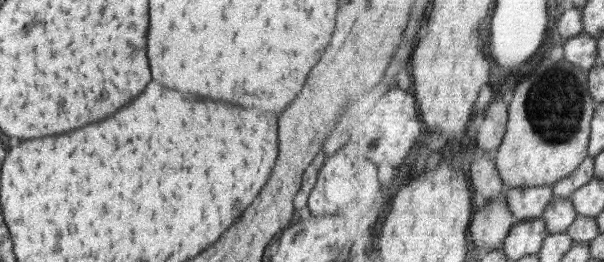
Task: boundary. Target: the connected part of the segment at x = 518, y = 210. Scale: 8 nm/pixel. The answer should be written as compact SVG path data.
M554 185L534 188L512 188L508 192L512 211L520 221L544 217L548 207L557 197Z

